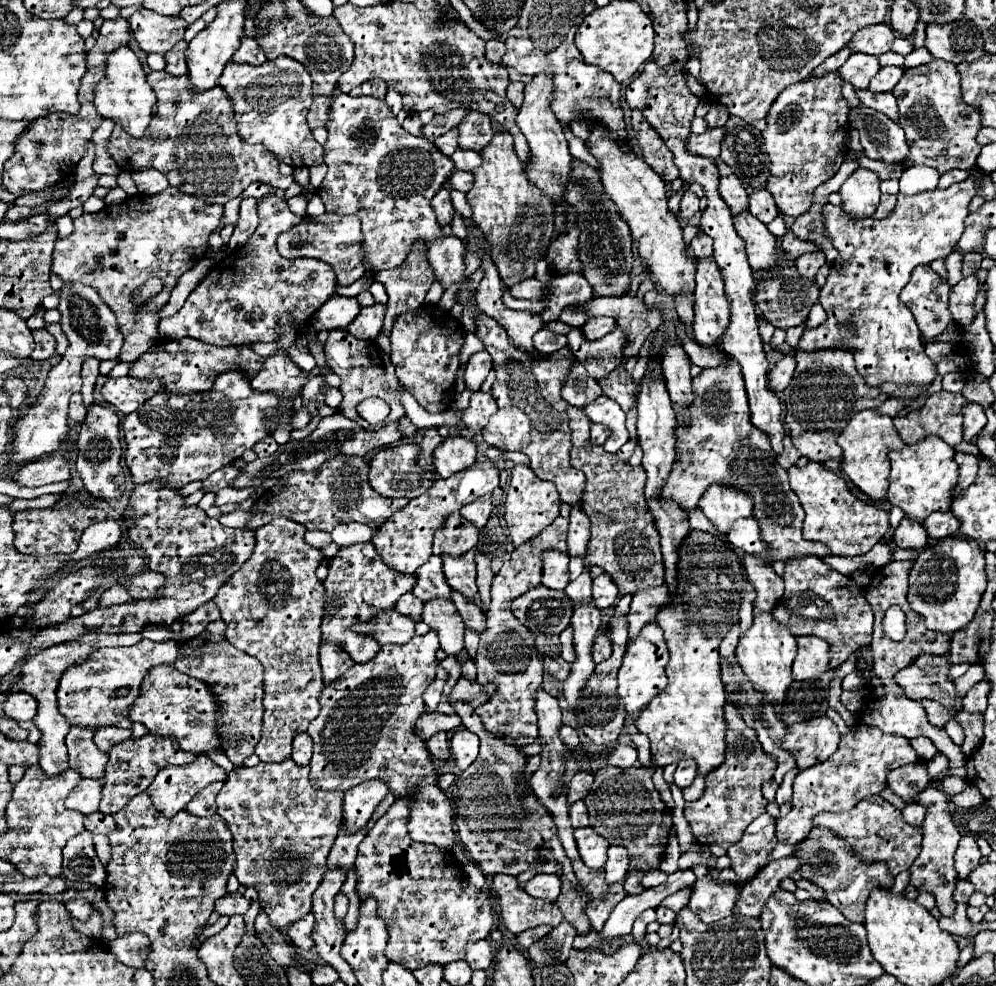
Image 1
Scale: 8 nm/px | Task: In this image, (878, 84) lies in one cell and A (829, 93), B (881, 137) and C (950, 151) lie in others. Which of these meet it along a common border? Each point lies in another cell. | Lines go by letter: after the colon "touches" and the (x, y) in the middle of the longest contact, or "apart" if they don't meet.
A: apart
B: apart
C: touches (898, 80)

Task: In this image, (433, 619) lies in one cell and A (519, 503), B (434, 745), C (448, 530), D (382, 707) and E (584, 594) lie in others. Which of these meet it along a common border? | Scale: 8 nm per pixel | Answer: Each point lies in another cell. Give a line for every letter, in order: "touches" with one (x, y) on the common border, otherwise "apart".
A: apart
B: apart
C: apart
D: touches (437, 636)
E: apart

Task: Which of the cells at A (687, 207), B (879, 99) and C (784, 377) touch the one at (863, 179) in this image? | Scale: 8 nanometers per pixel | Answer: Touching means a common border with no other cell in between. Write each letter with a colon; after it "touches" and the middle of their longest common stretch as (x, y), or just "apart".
A: apart
B: apart
C: apart

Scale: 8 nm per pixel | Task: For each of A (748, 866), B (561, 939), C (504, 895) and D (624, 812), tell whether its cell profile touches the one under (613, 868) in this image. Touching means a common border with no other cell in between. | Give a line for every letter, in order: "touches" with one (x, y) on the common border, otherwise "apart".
A: apart
B: apart
C: apart
D: touches (627, 852)

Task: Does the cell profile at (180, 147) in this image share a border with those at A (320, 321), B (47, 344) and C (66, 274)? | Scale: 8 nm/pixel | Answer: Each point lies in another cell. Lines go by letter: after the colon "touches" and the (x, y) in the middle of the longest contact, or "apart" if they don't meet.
A: apart
B: apart
C: touches (194, 196)

